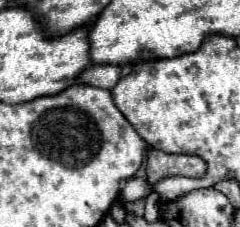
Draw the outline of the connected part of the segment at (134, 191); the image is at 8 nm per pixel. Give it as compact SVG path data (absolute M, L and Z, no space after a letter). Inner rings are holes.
M129 178L125 182L125 188L121 190L123 194L123 202L133 202L139 198L145 198L147 194L151 194L151 184L145 178Z

